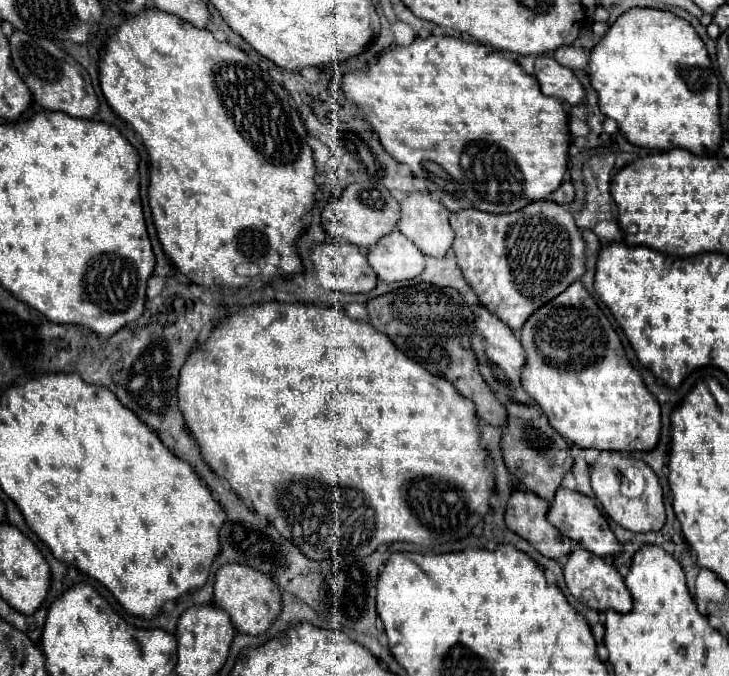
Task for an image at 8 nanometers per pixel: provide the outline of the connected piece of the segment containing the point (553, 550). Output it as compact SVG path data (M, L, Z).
M517 491L509 497L505 523L511 531L527 539L539 553L549 559L559 559L571 553L573 541L551 527L547 521L547 511L549 501L539 499L529 491Z

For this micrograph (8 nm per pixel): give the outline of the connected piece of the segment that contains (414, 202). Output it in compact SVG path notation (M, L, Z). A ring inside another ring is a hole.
M409 193L405 201L401 201L403 219L399 221L399 231L413 241L425 255L429 257L445 257L453 245L453 229L449 225L449 211L427 193Z

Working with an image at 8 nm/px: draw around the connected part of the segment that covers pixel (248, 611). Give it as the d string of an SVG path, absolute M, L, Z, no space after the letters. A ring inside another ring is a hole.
M239 563L223 565L217 571L215 605L231 615L231 621L239 633L247 633L247 635L265 633L283 609L279 585L271 577L267 577L265 573L261 573L253 567L247 567L247 565L239 565Z

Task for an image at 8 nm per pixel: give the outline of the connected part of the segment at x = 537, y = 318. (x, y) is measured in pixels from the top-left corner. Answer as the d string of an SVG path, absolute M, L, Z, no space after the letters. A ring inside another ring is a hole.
M575 281L563 295L527 319L521 345L527 351L523 389L533 395L569 445L623 453L657 447L661 435L659 403L629 363L619 335L615 349L615 329L581 281Z

